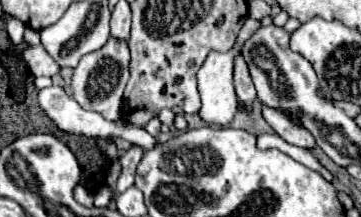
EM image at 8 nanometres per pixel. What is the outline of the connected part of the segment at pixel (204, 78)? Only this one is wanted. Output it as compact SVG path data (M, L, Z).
M247 19L239 32L235 46L229 51L221 53L219 51L211 51L203 63L203 67L197 73L197 83L199 83L199 95L201 95L201 111L199 117L209 123L209 125L221 125L227 127L233 121L233 115L237 111L237 95L233 89L233 57L237 56L240 48L244 45L245 41L251 37L251 33L259 27L259 21L255 19Z

